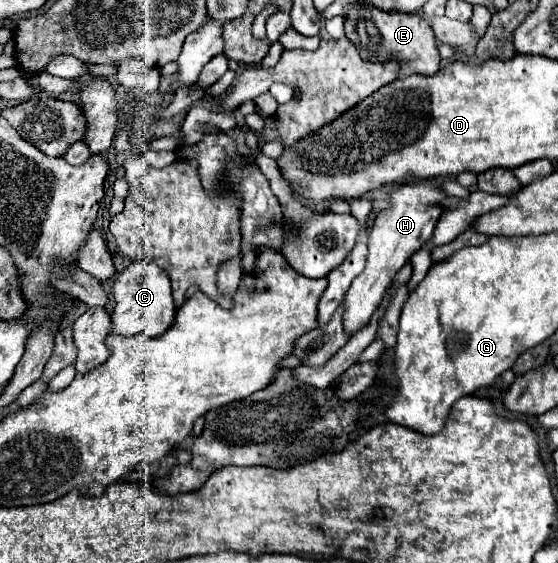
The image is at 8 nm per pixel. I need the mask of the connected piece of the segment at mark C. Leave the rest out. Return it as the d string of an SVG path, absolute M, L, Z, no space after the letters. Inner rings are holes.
M149 262L129 264L129 268L117 274L117 280L113 282L113 296L117 302L113 316L111 316L115 334L133 336L133 334L143 332L155 338L155 336L161 336L175 322L177 308L173 304L169 276L155 264L149 264Z

